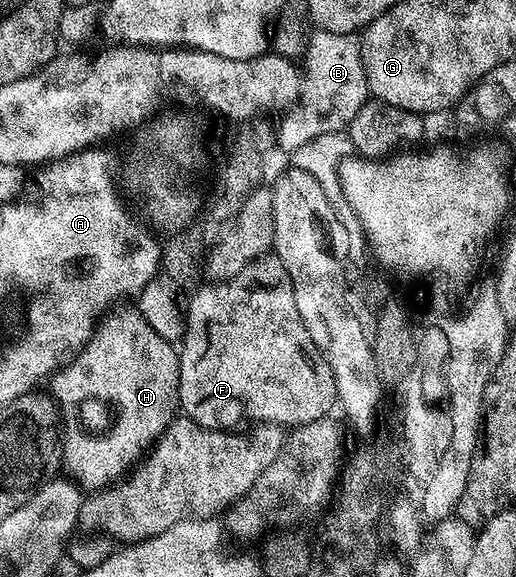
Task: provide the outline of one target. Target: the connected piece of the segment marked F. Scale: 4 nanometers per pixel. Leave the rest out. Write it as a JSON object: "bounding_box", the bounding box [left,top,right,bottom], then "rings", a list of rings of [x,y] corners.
{"bounding_box":[178,255,337,430],"rings":[[[265,255],[257,261],[251,261],[240,273],[236,273],[227,281],[204,283],[204,286],[192,297],[192,302],[186,305],[186,328],[182,338],[182,344],[178,349],[180,355],[180,404],[183,416],[189,417],[194,423],[204,428],[219,430],[235,430],[239,421],[249,417],[252,423],[271,423],[285,427],[295,427],[314,423],[318,419],[329,416],[337,404],[336,379],[334,371],[330,367],[324,352],[314,343],[310,337],[310,331],[306,331],[306,323],[302,323],[302,315],[298,315],[298,307],[294,303],[294,283],[290,283],[290,271],[274,255]]]}

